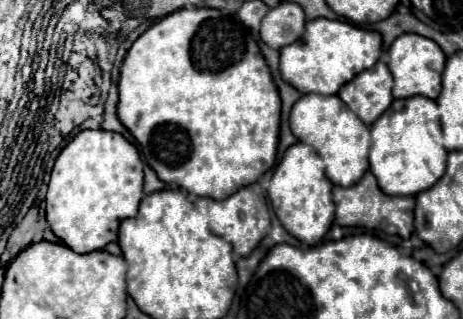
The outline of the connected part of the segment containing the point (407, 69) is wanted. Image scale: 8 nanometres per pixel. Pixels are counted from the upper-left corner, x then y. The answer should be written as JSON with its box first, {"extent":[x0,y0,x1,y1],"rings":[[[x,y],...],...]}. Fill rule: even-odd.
{"extent":[387,33,447,99],"rings":[[[417,33],[399,35],[387,51],[387,67],[395,79],[393,97],[403,99],[403,97],[413,97],[413,95],[423,95],[429,99],[437,99],[439,89],[441,89],[441,73],[445,67],[445,59],[447,59],[445,53],[439,49],[435,41],[421,37]]]}

